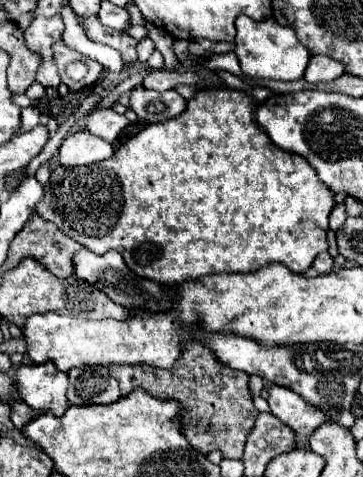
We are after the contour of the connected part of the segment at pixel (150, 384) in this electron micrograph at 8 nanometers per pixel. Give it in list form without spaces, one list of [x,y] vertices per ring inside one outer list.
[[[189,343],[175,363],[173,369],[163,371],[151,365],[115,365],[109,367],[111,375],[119,381],[119,389],[123,395],[131,393],[133,389],[145,389],[149,395],[159,399],[175,399],[185,409],[185,437],[203,453],[221,451],[223,457],[241,459],[243,445],[247,435],[253,429],[253,421],[257,417],[257,409],[251,401],[251,393],[247,389],[249,375],[245,371],[229,369],[221,361],[217,361],[215,353],[203,343]]]

